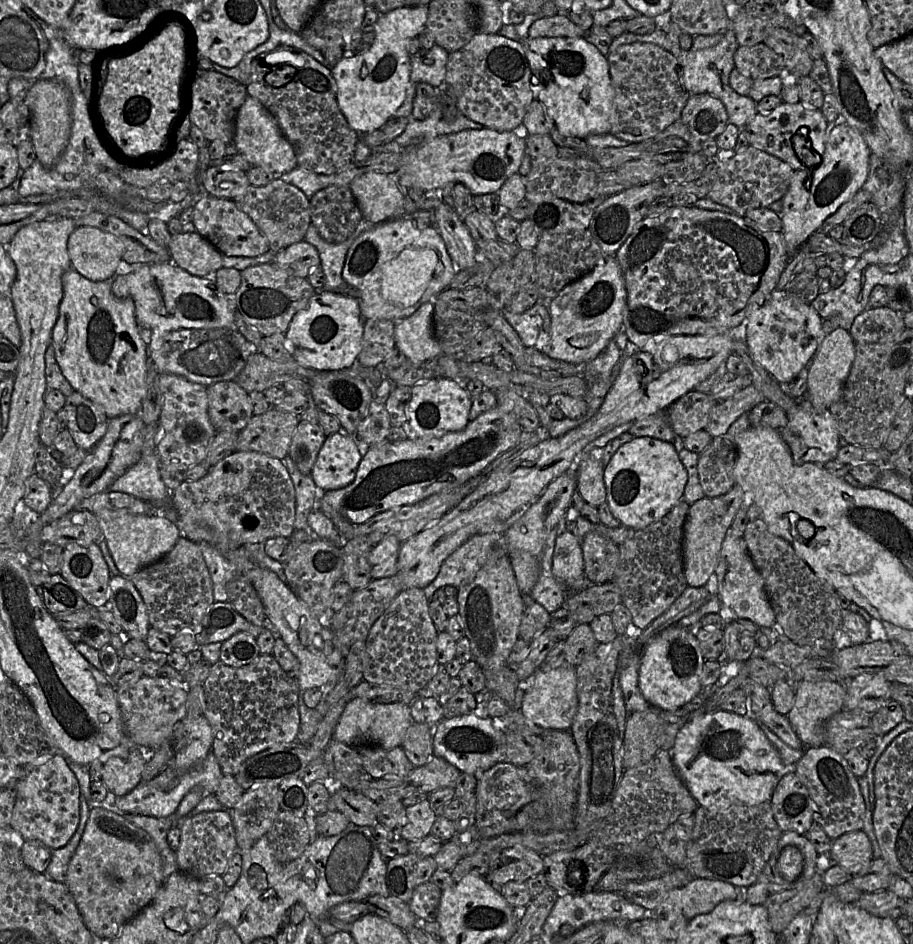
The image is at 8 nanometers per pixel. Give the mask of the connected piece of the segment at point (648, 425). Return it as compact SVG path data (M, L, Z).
M666 411L645 416L633 422L629 433L634 437L652 437L666 441L679 453L684 449L683 438L669 424Z

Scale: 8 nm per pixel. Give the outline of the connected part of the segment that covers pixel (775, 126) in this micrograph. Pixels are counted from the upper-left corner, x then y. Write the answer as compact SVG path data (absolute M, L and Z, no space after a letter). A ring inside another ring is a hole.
M801 101L794 104L782 102L768 114L757 113L745 126L745 129L748 133L750 145L776 156L797 171L799 169L808 169L806 165L797 158L792 142L793 136L801 127L808 128L813 149L820 154L824 154L828 122L821 110L811 108Z

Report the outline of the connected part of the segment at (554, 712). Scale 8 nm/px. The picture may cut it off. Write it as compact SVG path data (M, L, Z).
M568 663L554 668L540 668L526 682L526 691L522 702L523 715L546 730L570 731L578 709L576 668Z

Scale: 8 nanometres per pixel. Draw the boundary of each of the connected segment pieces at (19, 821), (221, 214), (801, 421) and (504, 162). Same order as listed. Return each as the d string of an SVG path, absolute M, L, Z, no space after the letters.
M58 753L26 764L24 766L24 776L17 787L11 827L19 832L25 841L38 841L53 851L67 845L74 835L79 821L80 787L65 758Z
M203 196L193 206L193 224L197 232L224 255L256 257L270 250L260 229L231 199Z
M805 399L798 403L798 410L794 415L789 415L788 423L782 429L778 429L783 440L788 445L793 461L796 465L804 463L816 463L823 465L836 459L840 434L837 424L829 411L816 410Z
M483 127L481 129L462 130L462 131L451 133L451 134L437 136L430 140L425 140L424 142L421 142L420 144L415 145L414 147L411 147L409 150L404 151L403 152L403 166L395 174L389 174L389 175L395 176L395 181L397 182L399 186L400 185L417 186L426 191L441 189L443 186L445 186L448 183L459 182L459 183L464 184L473 195L496 193L499 191L501 186L511 175L518 173L519 168L521 166L521 163L526 153L527 153L526 140L519 137L513 131L498 131L492 128L488 128L488 127Z

